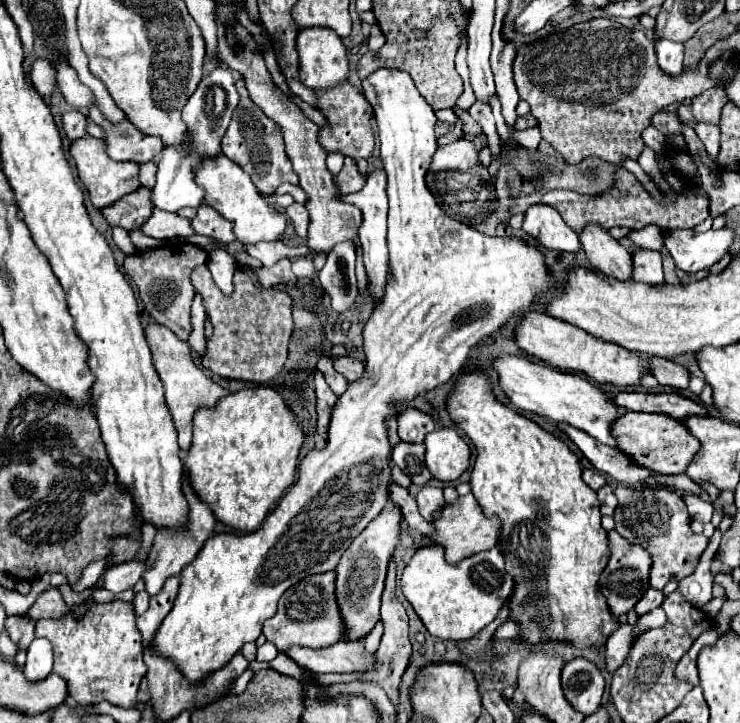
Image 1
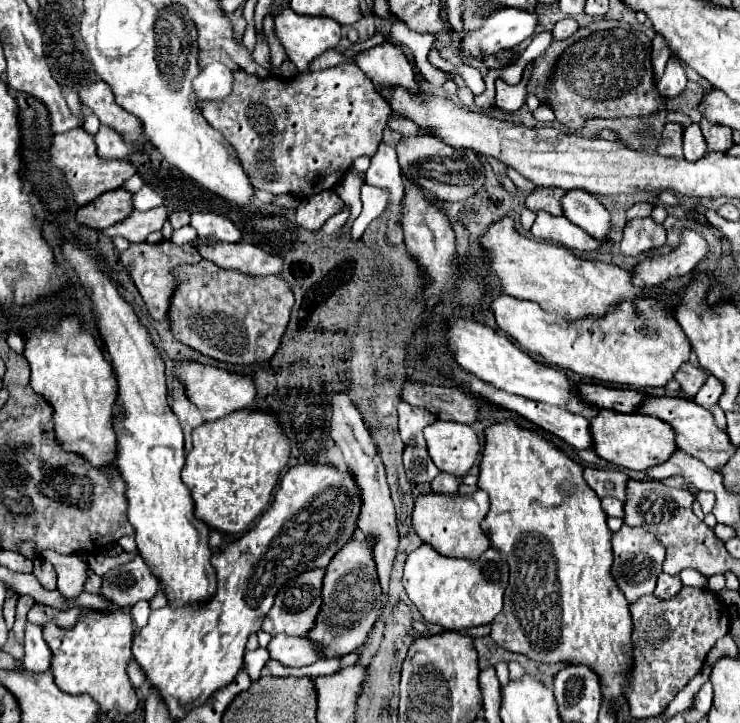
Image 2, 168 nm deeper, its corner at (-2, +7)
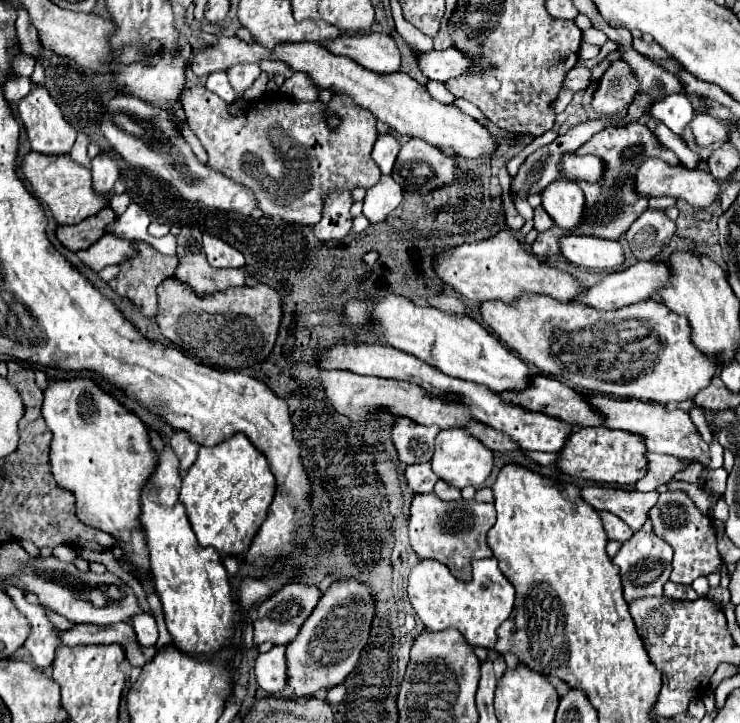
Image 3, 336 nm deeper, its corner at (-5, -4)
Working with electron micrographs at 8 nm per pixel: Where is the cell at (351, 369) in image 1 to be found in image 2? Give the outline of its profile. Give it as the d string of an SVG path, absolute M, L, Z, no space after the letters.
M405 382L401 390L401 400L421 406L435 414L439 420L453 420L461 424L477 422L479 408L471 396L461 392L459 388L447 386L421 386L413 382Z

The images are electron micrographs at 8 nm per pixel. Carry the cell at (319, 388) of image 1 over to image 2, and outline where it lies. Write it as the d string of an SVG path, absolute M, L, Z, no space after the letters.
M347 392L335 394L333 400L331 400L331 406L333 406L331 438L341 448L343 458L345 458L345 462L349 466L349 472L355 476L355 484L359 484L359 494L363 496L363 512L359 514L357 526L373 542L371 550L373 550L373 556L375 556L379 584L381 584L383 592L387 592L389 590L389 574L391 574L399 534L397 534L397 524L395 524L393 500L391 500L389 488L387 488L387 480L385 480L385 468L383 468L383 462L381 462L381 458L377 454L377 448L375 448L375 444L373 444L373 440L369 436L369 430L367 430L365 422L361 420L361 414L355 408L355 404L349 400Z

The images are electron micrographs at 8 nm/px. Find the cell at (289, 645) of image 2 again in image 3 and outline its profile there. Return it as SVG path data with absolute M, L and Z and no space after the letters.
M274 645L268 653L258 655L256 659L256 681L268 693L280 693L288 685L286 677L286 649Z

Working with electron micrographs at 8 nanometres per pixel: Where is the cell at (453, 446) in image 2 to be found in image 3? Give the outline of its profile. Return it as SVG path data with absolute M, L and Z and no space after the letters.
M442 429L436 435L436 447L434 447L434 457L432 457L432 471L444 479L446 483L462 489L462 487L478 487L480 483L486 481L486 477L492 471L492 451L484 447L478 439L468 435L462 429Z

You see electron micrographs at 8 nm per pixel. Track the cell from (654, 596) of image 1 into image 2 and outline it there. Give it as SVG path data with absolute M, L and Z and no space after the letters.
M661 574L657 580L657 588L655 588L655 596L667 600L671 596L675 596L679 590L683 588L679 576L669 576L669 574Z

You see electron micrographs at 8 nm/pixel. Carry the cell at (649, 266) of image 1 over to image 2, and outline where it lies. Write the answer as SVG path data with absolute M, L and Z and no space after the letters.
M651 216L627 220L623 228L621 252L625 256L639 256L651 248L659 248L665 244L665 228L663 224L653 222Z

